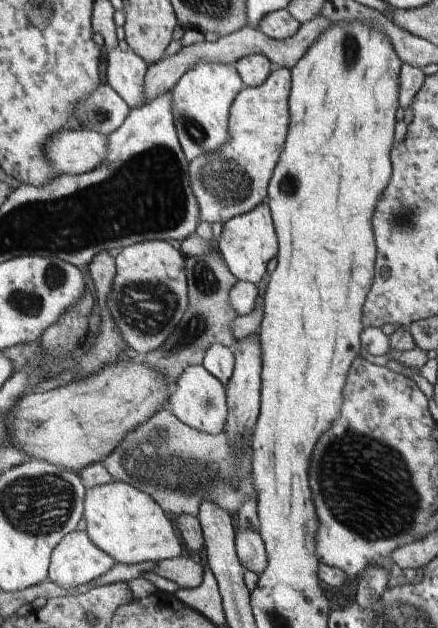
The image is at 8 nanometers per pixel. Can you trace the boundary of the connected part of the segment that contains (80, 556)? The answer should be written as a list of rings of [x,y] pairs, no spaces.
[[[86,531],[67,534],[52,551],[48,580],[70,590],[106,574],[115,560],[97,547]]]

